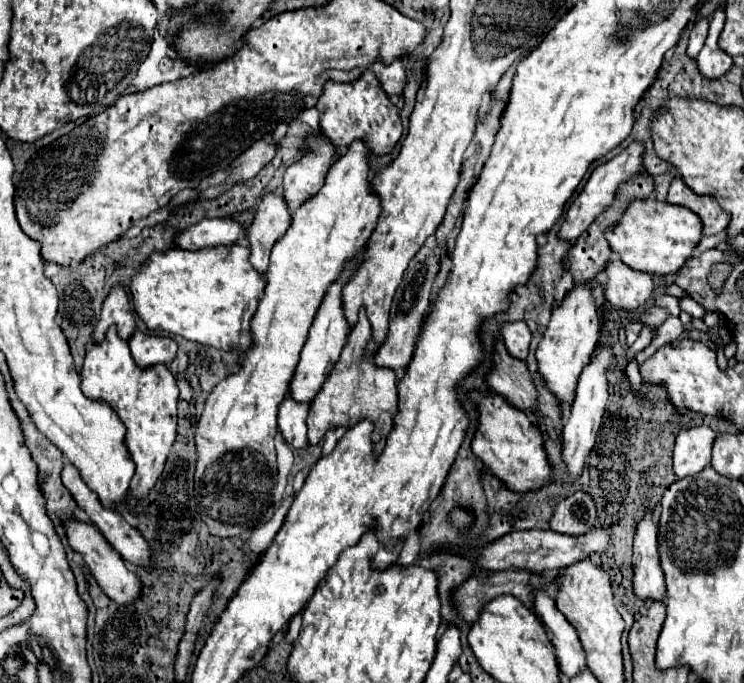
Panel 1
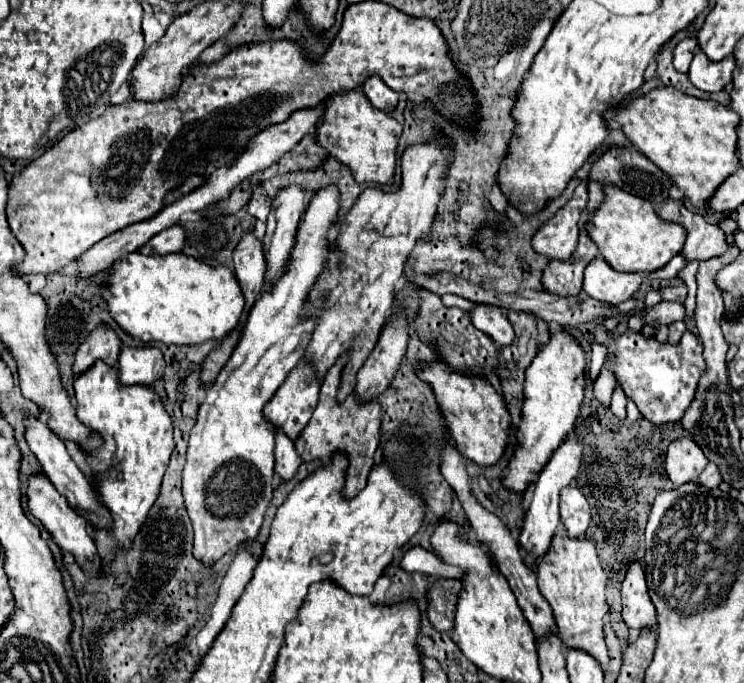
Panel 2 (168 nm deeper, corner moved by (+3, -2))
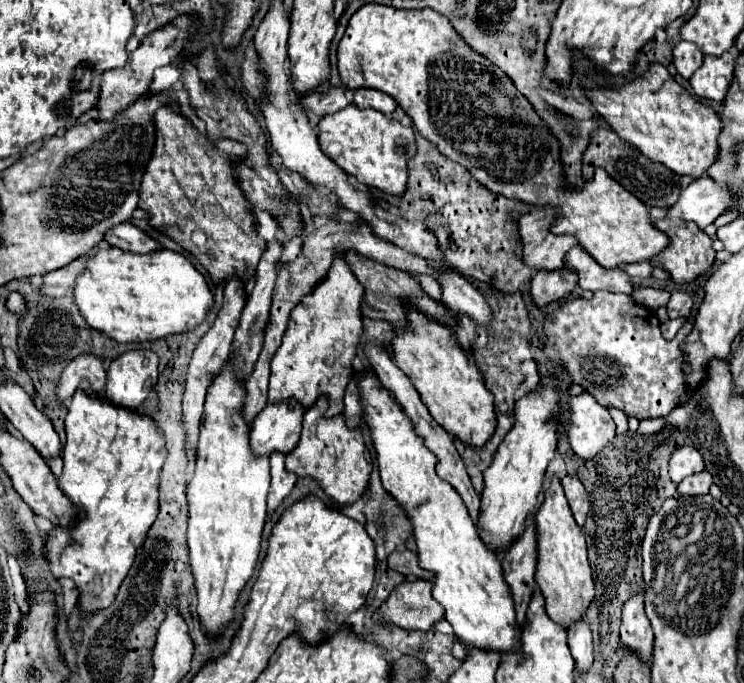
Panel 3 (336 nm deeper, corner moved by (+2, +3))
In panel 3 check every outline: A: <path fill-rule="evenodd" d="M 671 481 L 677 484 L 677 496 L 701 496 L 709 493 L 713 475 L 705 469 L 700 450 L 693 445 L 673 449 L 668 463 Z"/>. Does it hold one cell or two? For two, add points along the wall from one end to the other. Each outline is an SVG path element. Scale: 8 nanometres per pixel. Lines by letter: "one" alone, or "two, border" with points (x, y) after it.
A: two, border (704, 469), (688, 475), (678, 485)

